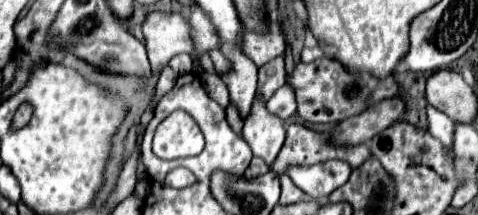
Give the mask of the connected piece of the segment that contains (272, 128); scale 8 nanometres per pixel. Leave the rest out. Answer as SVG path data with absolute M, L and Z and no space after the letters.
M256 97L252 113L244 121L244 141L248 141L254 157L260 157L266 161L266 165L272 165L284 139L286 139L284 123L278 117L270 115L266 111L264 101Z

